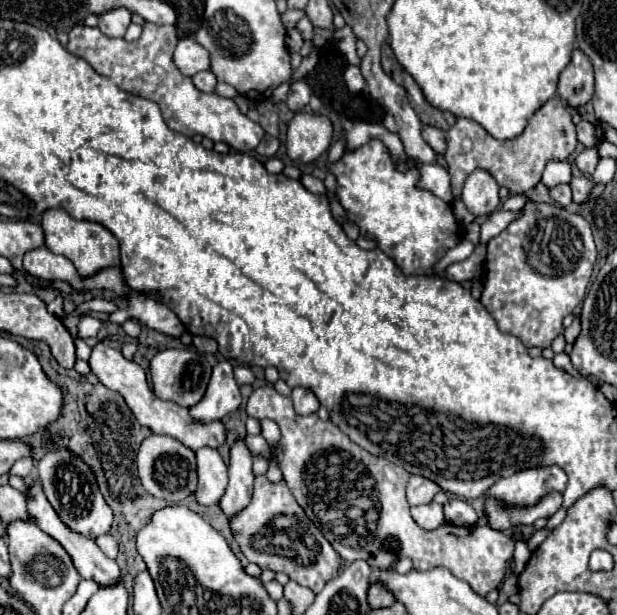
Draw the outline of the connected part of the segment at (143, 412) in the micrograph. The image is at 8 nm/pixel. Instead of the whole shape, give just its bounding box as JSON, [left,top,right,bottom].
[89,343,227,451]

